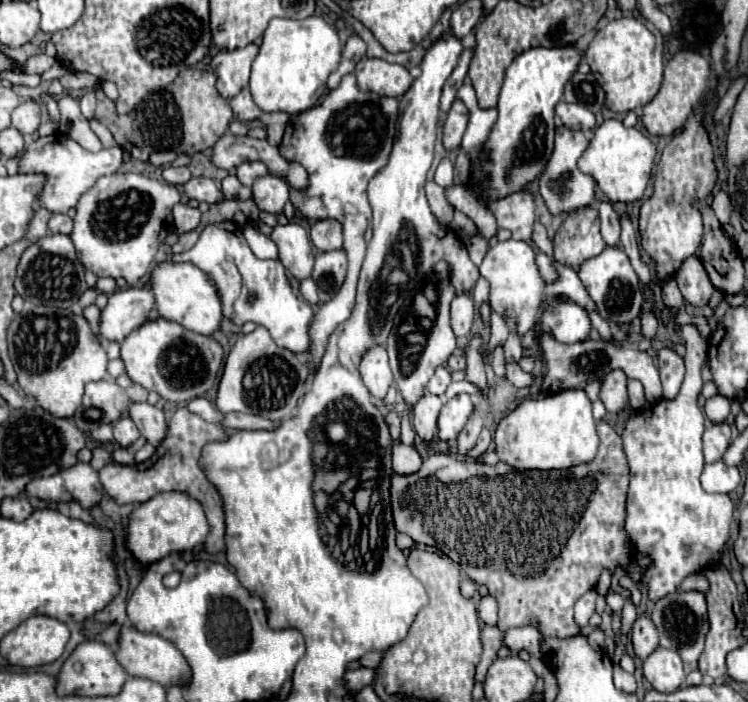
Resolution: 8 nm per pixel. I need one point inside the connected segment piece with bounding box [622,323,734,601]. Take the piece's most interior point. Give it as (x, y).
(669, 516)

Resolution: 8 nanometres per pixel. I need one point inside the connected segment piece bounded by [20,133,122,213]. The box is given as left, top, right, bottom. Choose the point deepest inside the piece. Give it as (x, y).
(70, 170)

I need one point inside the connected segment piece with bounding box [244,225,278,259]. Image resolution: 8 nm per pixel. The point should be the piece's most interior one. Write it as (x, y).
(262, 247)

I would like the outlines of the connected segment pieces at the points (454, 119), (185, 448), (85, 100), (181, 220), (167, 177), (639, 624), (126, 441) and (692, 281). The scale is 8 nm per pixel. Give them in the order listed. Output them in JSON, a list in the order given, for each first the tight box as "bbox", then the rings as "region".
[{"bbox":[444,99,468,151],"region":[[[456,99],[452,103],[452,109],[448,111],[448,117],[444,123],[444,147],[448,151],[456,149],[462,143],[462,135],[466,131],[466,125],[468,125],[468,109],[462,101]]]},{"bbox":[100,407,228,555],"region":[[[180,407],[172,421],[168,423],[168,435],[166,439],[156,447],[156,453],[144,461],[144,463],[136,463],[136,465],[118,465],[118,463],[110,463],[104,469],[100,469],[100,481],[106,489],[106,493],[110,497],[114,497],[116,503],[144,503],[148,499],[152,499],[156,493],[162,491],[182,491],[190,497],[194,497],[196,501],[202,503],[206,519],[208,519],[208,535],[204,541],[204,549],[214,555],[224,551],[224,511],[222,511],[222,499],[218,495],[218,491],[210,485],[210,481],[206,479],[204,471],[198,465],[198,457],[200,451],[206,443],[210,441],[218,441],[218,439],[226,439],[228,435],[212,423],[206,423],[204,419],[200,419],[198,415],[190,413],[186,407]]]},{"bbox":[80,91,96,119],"region":[[[86,91],[86,93],[82,95],[80,107],[82,107],[82,115],[84,115],[86,119],[92,119],[94,109],[96,109],[96,95],[94,95],[94,91]]]},{"bbox":[172,203,202,233],"region":[[[186,203],[174,205],[172,213],[174,213],[174,225],[176,225],[178,233],[186,233],[186,231],[196,229],[198,223],[200,223],[200,217],[202,217],[202,213],[198,209],[194,209]]]},{"bbox":[162,167,192,185],"region":[[[166,167],[166,169],[162,171],[162,177],[164,177],[164,181],[170,183],[170,185],[184,185],[186,181],[190,181],[192,173],[190,173],[188,167]]]},{"bbox":[632,615,658,659],"region":[[[638,615],[634,625],[632,625],[632,645],[634,645],[634,653],[640,659],[646,659],[652,651],[658,649],[658,629],[656,625],[650,621],[650,615]]]},{"bbox":[114,417,140,447],"region":[[[122,417],[114,423],[114,439],[120,447],[128,447],[132,445],[136,439],[140,437],[138,427],[134,425],[134,421],[130,417]]]},{"bbox":[676,255,714,307],"region":[[[690,255],[682,267],[676,271],[676,281],[682,291],[682,297],[692,305],[692,307],[704,307],[708,305],[714,287],[696,255]]]}]

